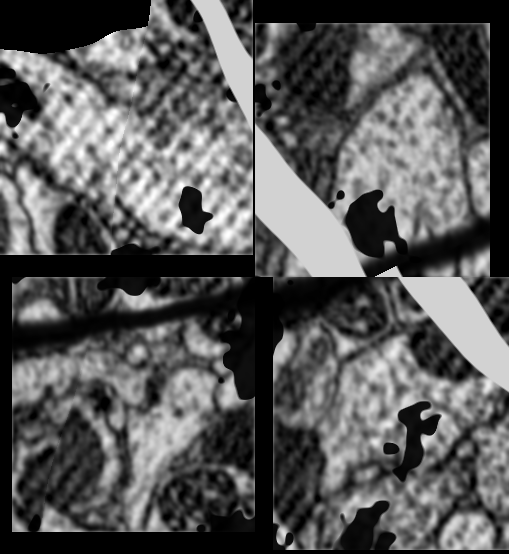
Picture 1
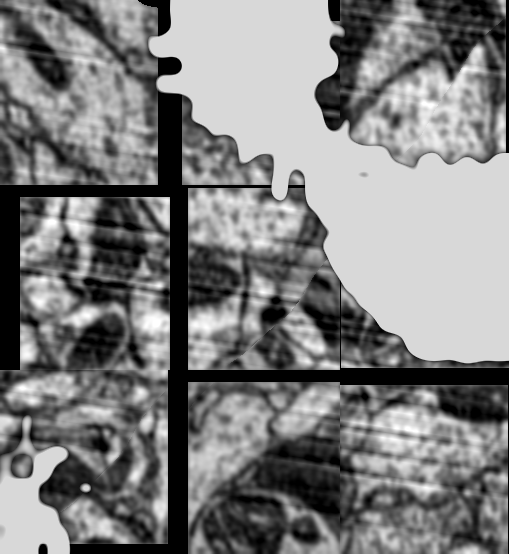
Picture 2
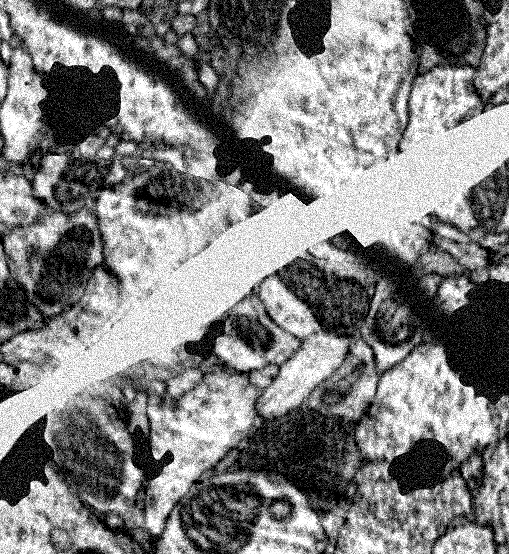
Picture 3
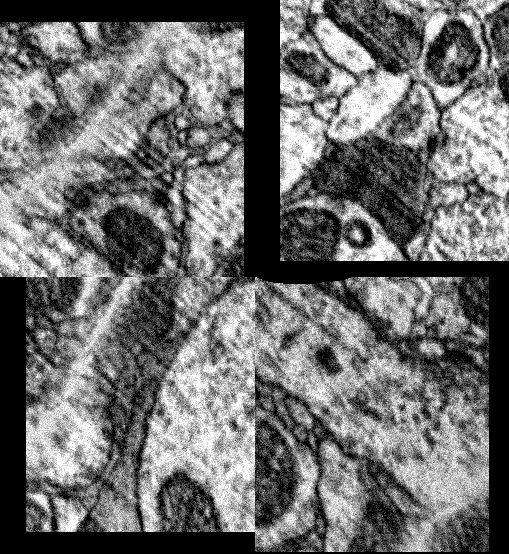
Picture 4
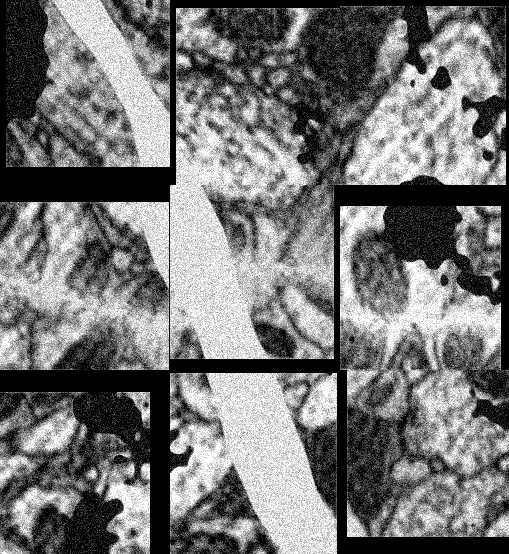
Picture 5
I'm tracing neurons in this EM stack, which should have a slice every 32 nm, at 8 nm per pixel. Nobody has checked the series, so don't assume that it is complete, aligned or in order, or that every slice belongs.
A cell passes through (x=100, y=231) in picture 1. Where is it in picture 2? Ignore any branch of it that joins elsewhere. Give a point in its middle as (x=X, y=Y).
(x=151, y=234)

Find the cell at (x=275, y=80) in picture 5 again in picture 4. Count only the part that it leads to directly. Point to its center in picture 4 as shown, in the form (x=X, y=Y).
(x=67, y=347)

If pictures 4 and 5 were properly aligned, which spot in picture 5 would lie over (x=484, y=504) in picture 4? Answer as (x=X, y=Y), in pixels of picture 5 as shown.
(x=229, y=206)

